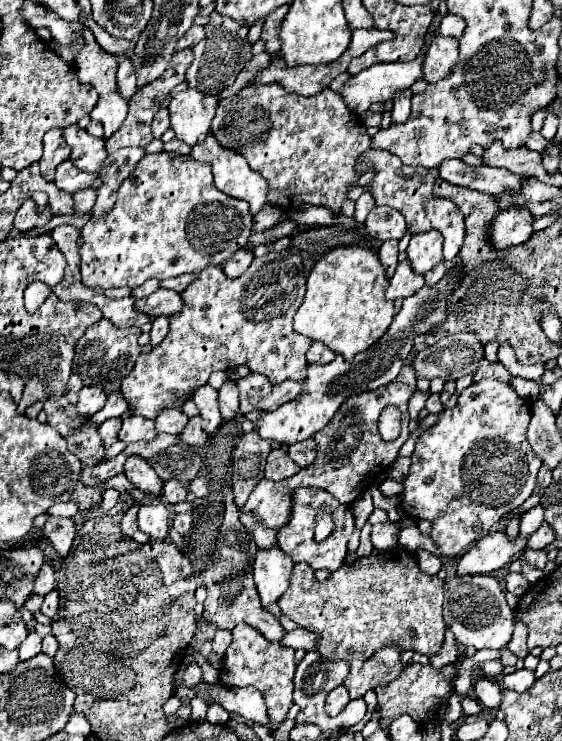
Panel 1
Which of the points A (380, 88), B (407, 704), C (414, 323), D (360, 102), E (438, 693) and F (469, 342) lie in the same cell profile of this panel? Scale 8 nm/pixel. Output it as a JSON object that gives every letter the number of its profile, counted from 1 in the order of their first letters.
{"A":1,"B":2,"C":3,"D":1,"E":2,"F":4}

